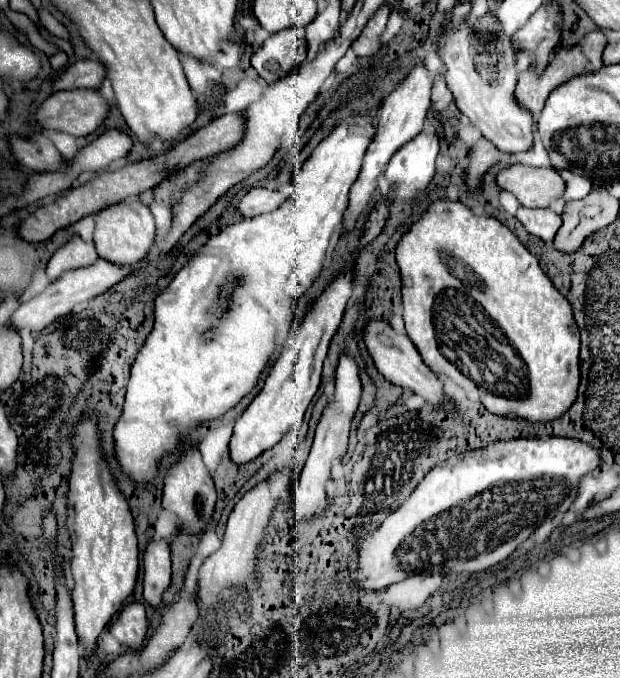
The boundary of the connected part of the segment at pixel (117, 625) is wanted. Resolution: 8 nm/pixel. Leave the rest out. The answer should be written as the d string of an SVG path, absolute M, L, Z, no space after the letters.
M130 602L122 606L116 620L108 626L108 632L126 648L136 650L144 644L146 628L148 628L148 622L146 622L144 606L140 602Z

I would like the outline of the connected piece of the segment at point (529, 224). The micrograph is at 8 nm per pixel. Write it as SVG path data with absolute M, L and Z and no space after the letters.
M520 206L516 212L516 218L522 222L522 226L526 228L528 234L538 236L542 242L550 244L562 224L562 218L558 212L554 212L552 208L524 208Z

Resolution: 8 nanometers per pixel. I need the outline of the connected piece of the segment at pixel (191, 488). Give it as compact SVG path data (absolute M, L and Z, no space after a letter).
M192 446L180 456L178 462L174 462L168 468L168 474L164 476L162 508L168 508L168 510L176 512L184 530L188 530L190 534L198 534L198 532L202 532L204 528L210 526L214 504L216 504L216 490L214 490L212 476L202 462L200 450L196 446Z

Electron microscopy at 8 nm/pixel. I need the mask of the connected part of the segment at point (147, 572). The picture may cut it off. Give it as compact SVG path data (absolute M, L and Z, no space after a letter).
M150 540L144 552L144 600L154 608L160 606L162 592L170 586L172 566L166 540Z

